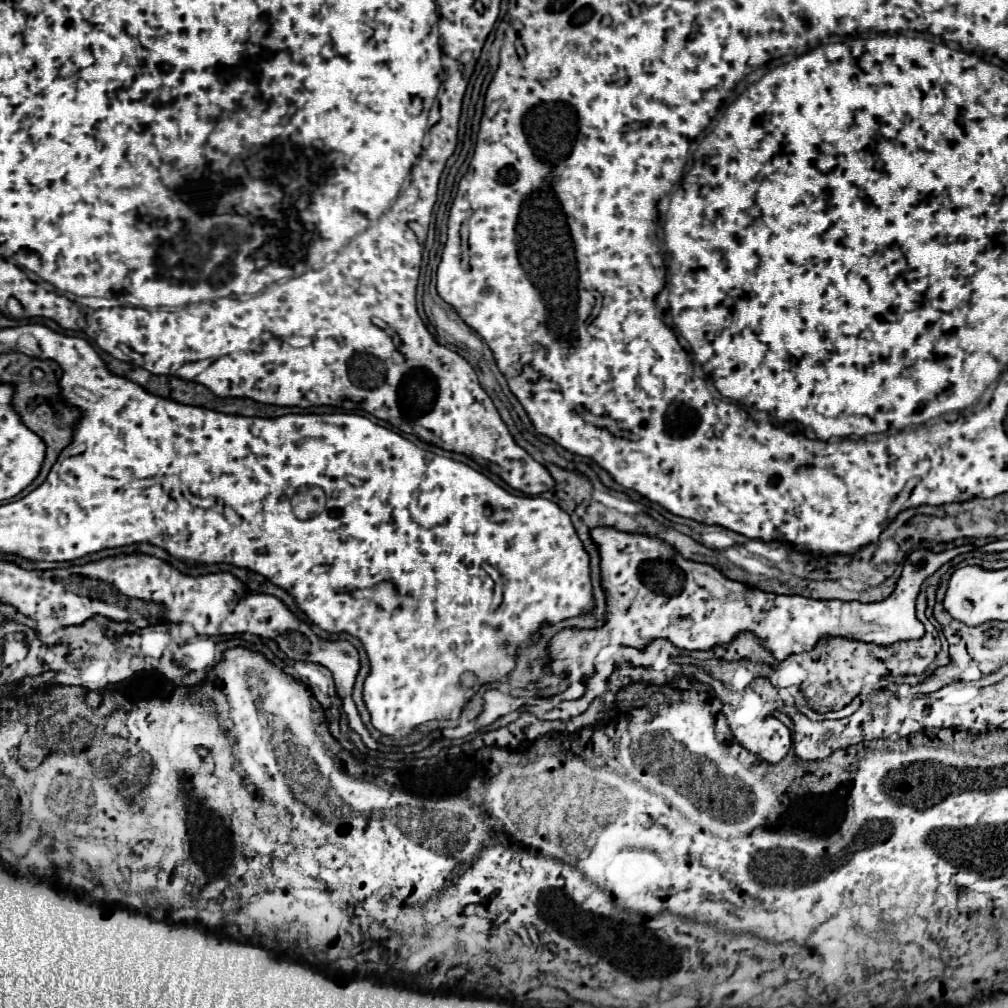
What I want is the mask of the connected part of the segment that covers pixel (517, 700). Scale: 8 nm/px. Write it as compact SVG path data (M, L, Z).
M488 689L484 691L482 695L482 713L468 721L468 723L460 723L458 727L454 729L442 729L440 733L442 735L448 735L448 737L464 737L464 735L470 735L470 733L476 733L478 729L482 727L488 727L492 721L496 721L500 715L506 715L522 705L532 706L538 699L544 699L541 696L534 697L516 697L516 695L504 695L502 691L498 689Z

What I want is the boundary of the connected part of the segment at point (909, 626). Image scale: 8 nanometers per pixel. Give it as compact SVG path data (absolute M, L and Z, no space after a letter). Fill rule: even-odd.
M596 527L596 531L592 531L592 541L596 543L596 547L600 547L600 583L602 583L602 589L606 591L606 623L600 629L564 627L546 645L548 661L542 663L542 671L546 675L560 675L568 679L566 691L560 693L562 697L552 697L556 703L560 699L576 699L584 695L586 689L582 685L582 679L594 673L592 661L600 651L600 647L608 643L646 647L656 637L668 637L680 649L708 649L718 643L728 643L736 633L748 629L760 637L762 645L768 647L778 661L782 661L792 653L810 651L818 643L818 639L826 635L858 639L858 641L868 641L878 645L890 645L904 639L918 639L924 635L924 625L914 615L914 601L922 581L928 575L932 575L936 569L940 569L944 563L948 563L954 555L962 553L962 547L946 549L942 553L934 553L930 549L916 549L904 559L902 575L894 591L884 601L860 603L860 601L838 601L838 599L820 601L820 599L810 599L802 595L766 593L766 591L748 587L740 581L728 579L708 563L696 563L696 561L684 559L674 547L668 547L668 543L664 543L662 539L652 539L650 535L624 533L614 527Z

